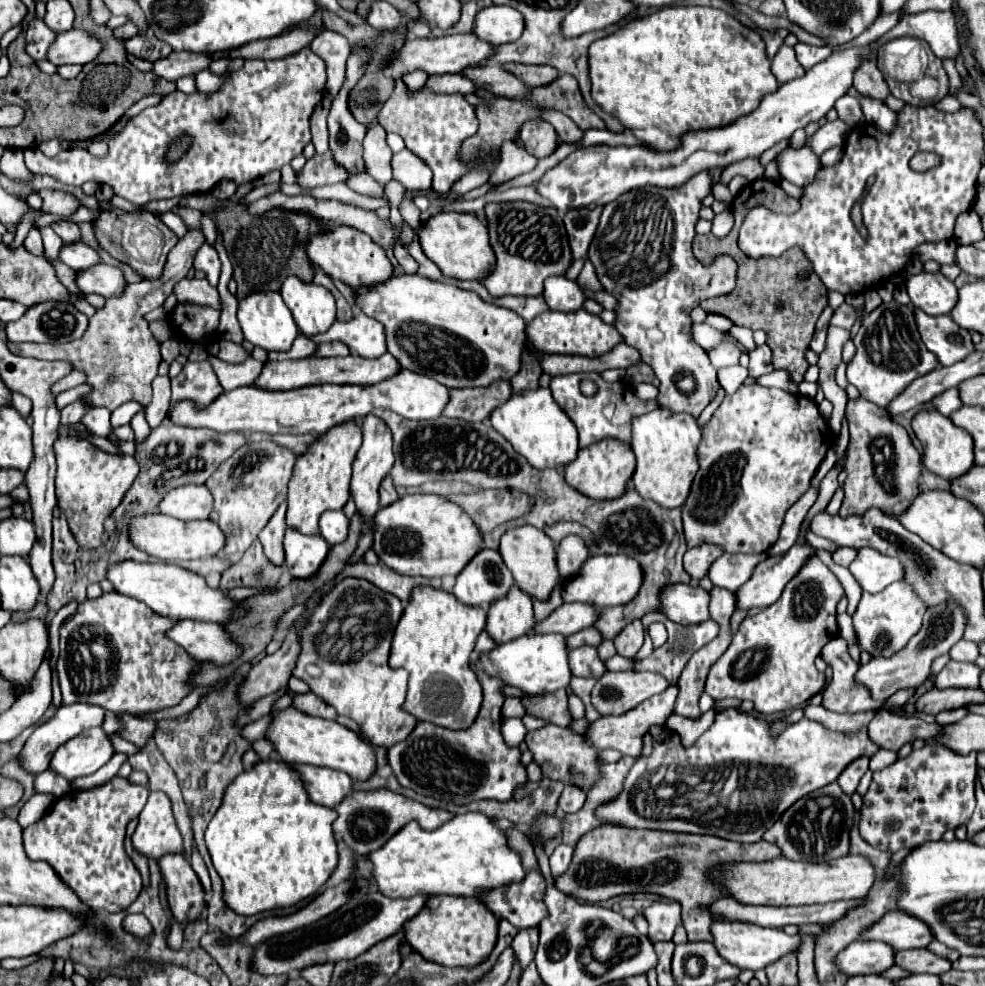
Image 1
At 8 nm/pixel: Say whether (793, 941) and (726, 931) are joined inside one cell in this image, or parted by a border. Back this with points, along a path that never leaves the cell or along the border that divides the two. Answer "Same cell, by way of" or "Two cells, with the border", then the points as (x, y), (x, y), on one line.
Same cell, by way of (775, 942)

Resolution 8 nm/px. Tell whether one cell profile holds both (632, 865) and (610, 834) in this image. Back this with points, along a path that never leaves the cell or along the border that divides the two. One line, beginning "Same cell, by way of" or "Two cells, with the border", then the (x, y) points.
Same cell, by way of (621, 849)

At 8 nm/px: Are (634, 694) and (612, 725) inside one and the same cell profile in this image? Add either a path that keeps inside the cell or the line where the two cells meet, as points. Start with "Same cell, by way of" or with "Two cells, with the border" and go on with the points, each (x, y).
Two cells, with the border (601, 716), (621, 716), (626, 714), (626, 712), (637, 708), (642, 702), (649, 700), (652, 696), (662, 694), (671, 685)

